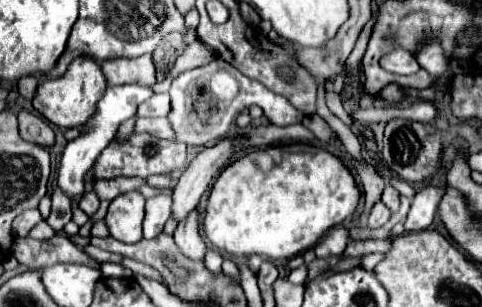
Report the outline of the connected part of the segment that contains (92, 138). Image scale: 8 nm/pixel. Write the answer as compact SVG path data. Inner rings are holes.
M120 85L120 87L108 87L106 89L104 97L96 105L96 113L84 125L86 131L82 135L78 135L76 139L68 141L68 145L66 145L64 153L62 153L62 161L60 161L60 169L58 169L58 185L70 195L70 199L74 199L78 193L84 191L84 175L86 175L86 171L94 165L98 155L116 137L120 123L134 117L138 103L146 101L150 95L152 95L152 89L150 87L140 87L140 85Z

